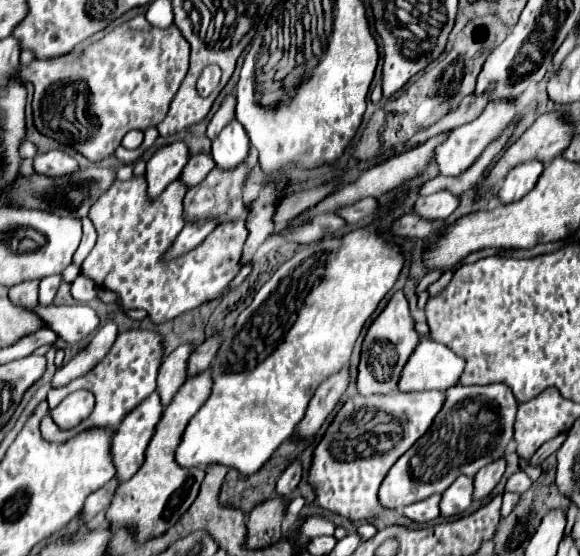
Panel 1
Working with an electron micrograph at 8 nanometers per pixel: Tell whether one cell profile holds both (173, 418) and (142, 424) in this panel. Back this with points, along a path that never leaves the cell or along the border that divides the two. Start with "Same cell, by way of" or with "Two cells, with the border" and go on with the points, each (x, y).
Two cells, with the border (121, 481), (129, 480), (144, 463), (146, 450), (155, 436), (157, 425), (159, 425), (162, 419), (165, 407)

